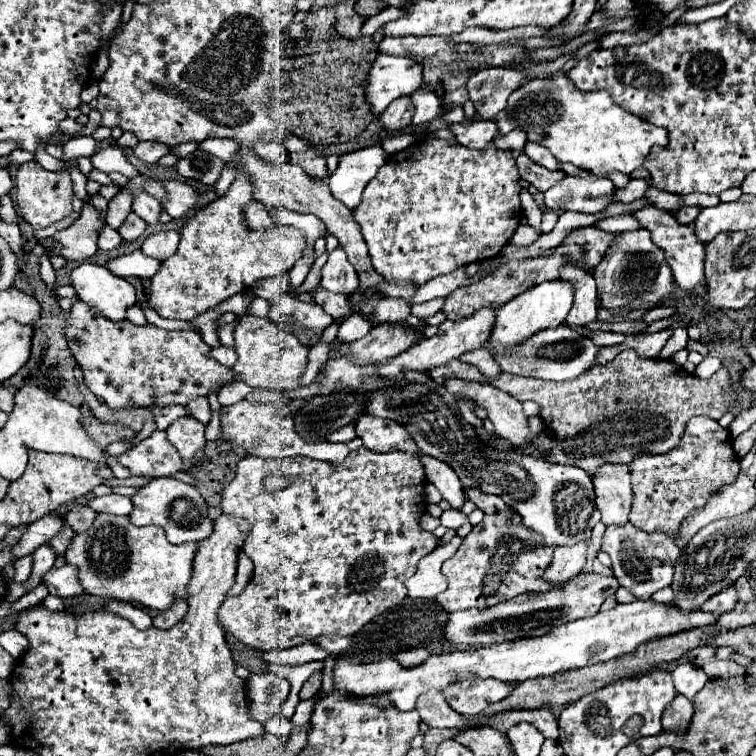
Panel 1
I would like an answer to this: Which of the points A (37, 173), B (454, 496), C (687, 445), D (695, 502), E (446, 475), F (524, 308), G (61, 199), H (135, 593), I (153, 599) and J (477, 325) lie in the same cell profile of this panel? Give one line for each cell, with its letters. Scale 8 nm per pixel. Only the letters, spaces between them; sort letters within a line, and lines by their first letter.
A G
B E
C D
F
H I
J

